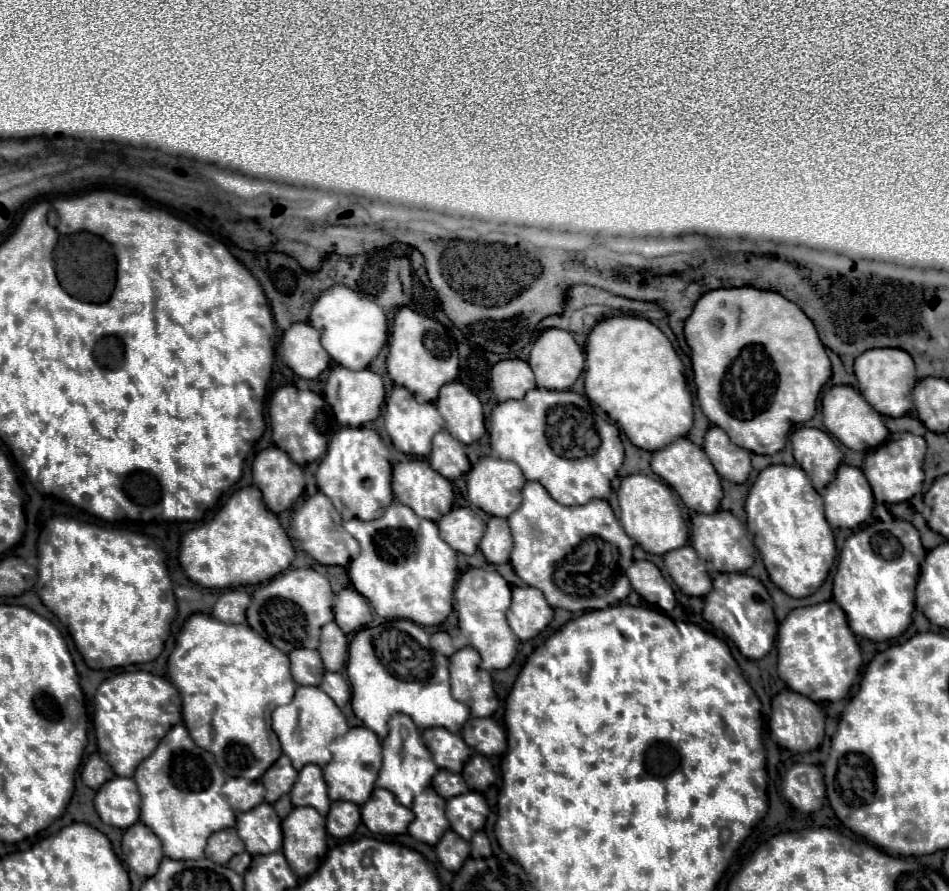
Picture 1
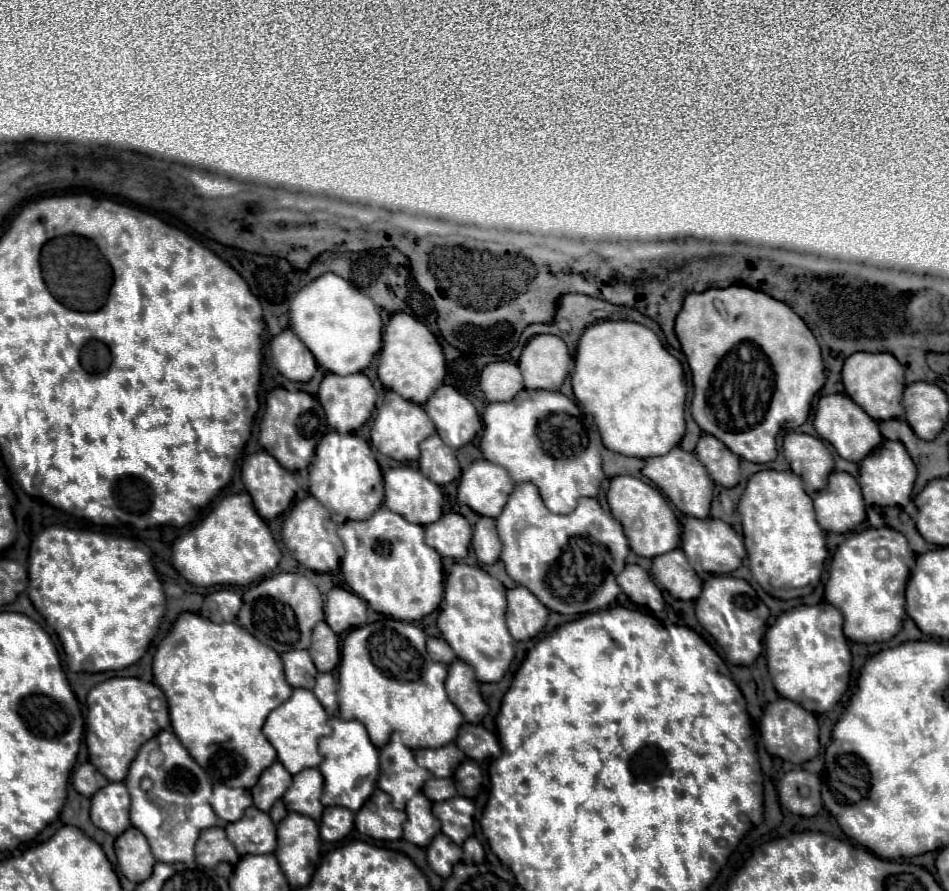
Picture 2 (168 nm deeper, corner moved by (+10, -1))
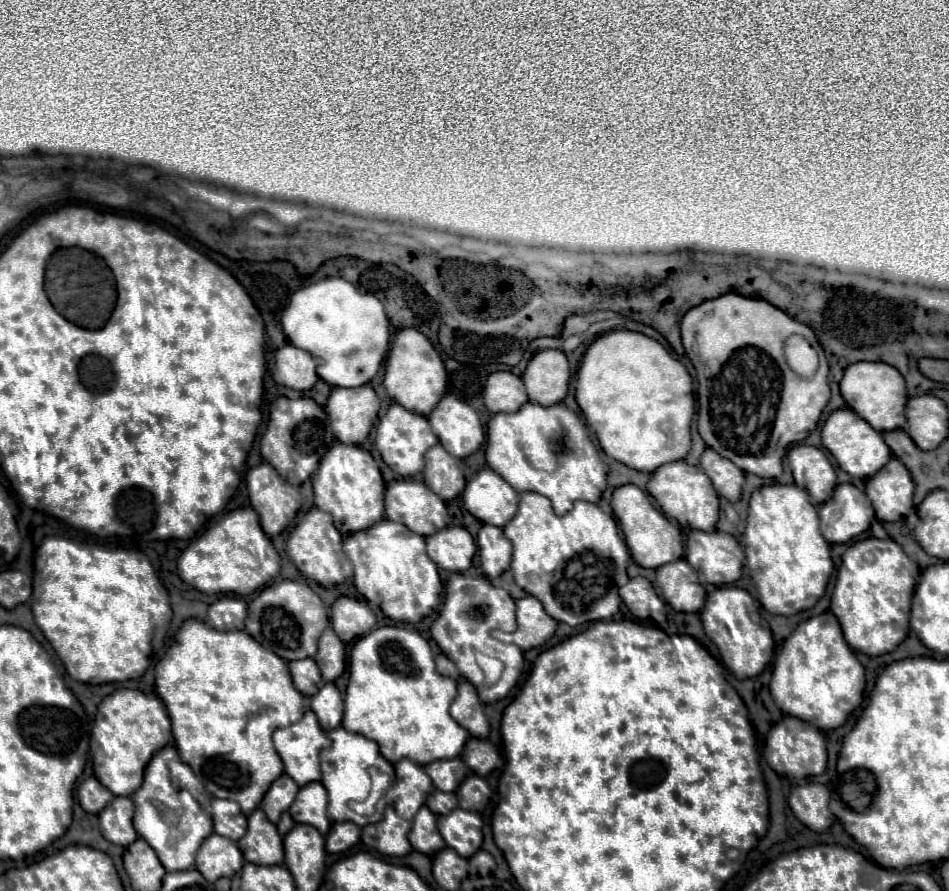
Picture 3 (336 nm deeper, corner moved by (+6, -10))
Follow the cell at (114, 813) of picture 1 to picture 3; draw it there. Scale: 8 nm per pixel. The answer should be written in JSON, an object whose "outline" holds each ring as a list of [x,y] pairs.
{"outline":[[[117,796],[111,806],[105,806],[99,812],[99,830],[101,834],[119,846],[129,846],[137,840],[137,832],[133,828],[133,800],[129,796]]]}

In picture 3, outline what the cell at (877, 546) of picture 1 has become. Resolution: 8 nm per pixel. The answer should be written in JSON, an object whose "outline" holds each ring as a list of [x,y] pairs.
{"outline":[[[869,537],[849,546],[837,572],[831,612],[843,628],[847,644],[867,656],[893,652],[909,630],[909,612],[920,570],[891,538]]]}

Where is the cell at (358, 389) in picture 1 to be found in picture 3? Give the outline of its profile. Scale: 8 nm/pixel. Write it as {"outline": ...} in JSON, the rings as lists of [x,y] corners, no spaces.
{"outline":[[[369,384],[357,386],[355,390],[351,390],[351,388],[333,388],[325,410],[327,410],[329,422],[331,422],[333,434],[343,444],[363,444],[363,440],[369,436],[369,432],[373,428],[373,422],[377,420],[379,398],[377,398],[375,390]]]}

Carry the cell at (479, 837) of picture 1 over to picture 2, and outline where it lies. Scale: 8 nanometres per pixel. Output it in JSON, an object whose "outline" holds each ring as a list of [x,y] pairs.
{"outline":[[[469,837],[465,843],[463,843],[463,861],[471,861],[471,863],[479,863],[485,859],[485,853],[483,853],[483,847],[481,843],[475,839],[475,837]]]}

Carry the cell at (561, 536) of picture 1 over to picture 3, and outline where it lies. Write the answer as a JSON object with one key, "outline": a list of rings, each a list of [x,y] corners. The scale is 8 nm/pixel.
{"outline":[[[523,492],[519,510],[515,518],[505,524],[503,534],[507,534],[513,544],[511,572],[517,586],[539,598],[547,614],[557,622],[579,626],[593,620],[607,620],[605,614],[619,610],[621,600],[607,598],[615,596],[617,588],[629,582],[629,550],[615,518],[605,514],[597,504],[575,502],[571,512],[555,516],[549,498],[537,492]]]}

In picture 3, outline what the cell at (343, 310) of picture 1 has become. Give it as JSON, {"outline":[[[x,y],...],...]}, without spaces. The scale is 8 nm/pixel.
{"outline":[[[325,278],[297,290],[281,316],[285,336],[293,346],[307,350],[317,360],[317,374],[331,386],[363,386],[381,368],[389,350],[389,320],[383,304],[361,294],[343,278]]]}

